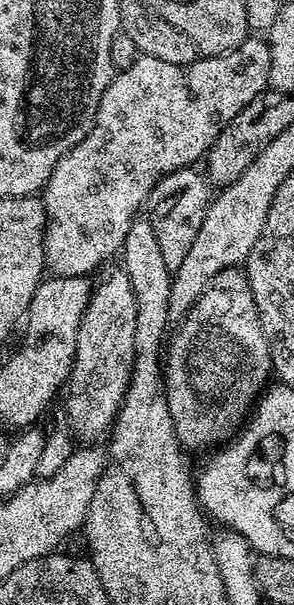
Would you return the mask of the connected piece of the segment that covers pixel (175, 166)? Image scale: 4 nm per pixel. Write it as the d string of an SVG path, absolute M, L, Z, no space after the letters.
M249 36L238 48L229 51L227 54L219 54L216 58L203 56L200 57L199 61L188 66L168 64L165 60L157 60L157 56L139 54L128 64L125 70L118 71L112 77L109 88L105 88L105 92L101 96L101 104L97 108L97 116L95 117L95 126L85 136L85 140L81 140L81 144L77 144L65 156L61 156L57 168L53 168L46 186L41 191L41 201L47 213L47 228L43 232L43 256L50 273L60 278L87 276L92 273L90 270L97 269L106 258L111 258L114 254L116 257L122 251L125 236L131 225L135 223L137 215L144 209L147 197L153 192L157 180L161 180L166 174L174 170L186 170L194 167L195 161L198 158L200 161L206 155L211 145L217 140L219 133L233 120L233 116L240 114L245 108L245 104L249 104L258 94L262 94L264 90L268 89L270 67L270 46L262 37Z

